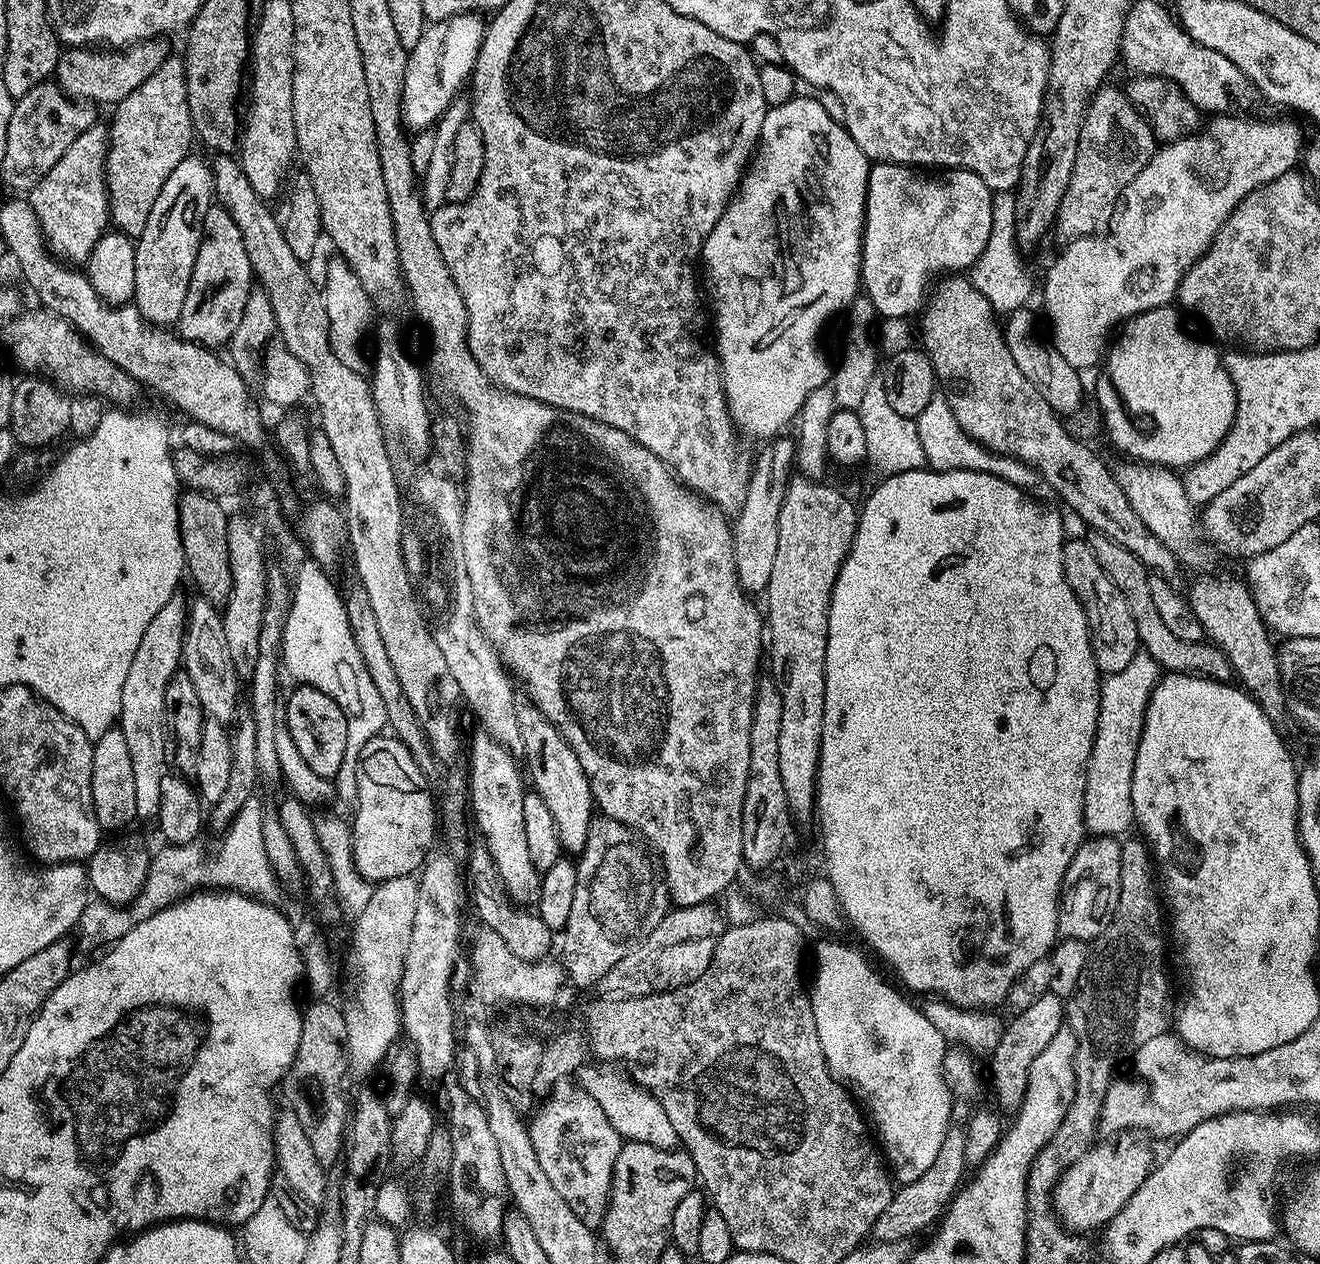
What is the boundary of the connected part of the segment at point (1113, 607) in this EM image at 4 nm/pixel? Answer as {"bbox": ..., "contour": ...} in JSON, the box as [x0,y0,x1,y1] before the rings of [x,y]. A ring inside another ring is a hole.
{"bbox":[1062,539,1141,674],"contour":[[[1065,539],[1062,566],[1064,567],[1066,582],[1070,582],[1070,590],[1074,590],[1078,602],[1082,602],[1082,610],[1088,619],[1088,632],[1092,636],[1092,653],[1096,659],[1096,665],[1100,668],[1101,673],[1118,674],[1118,670],[1123,670],[1134,658],[1134,654],[1141,651],[1138,626],[1134,626],[1134,614],[1130,614],[1130,606],[1126,606],[1126,598],[1122,598],[1122,592],[1118,586],[1111,581],[1111,578],[1099,566],[1087,539]]]}

